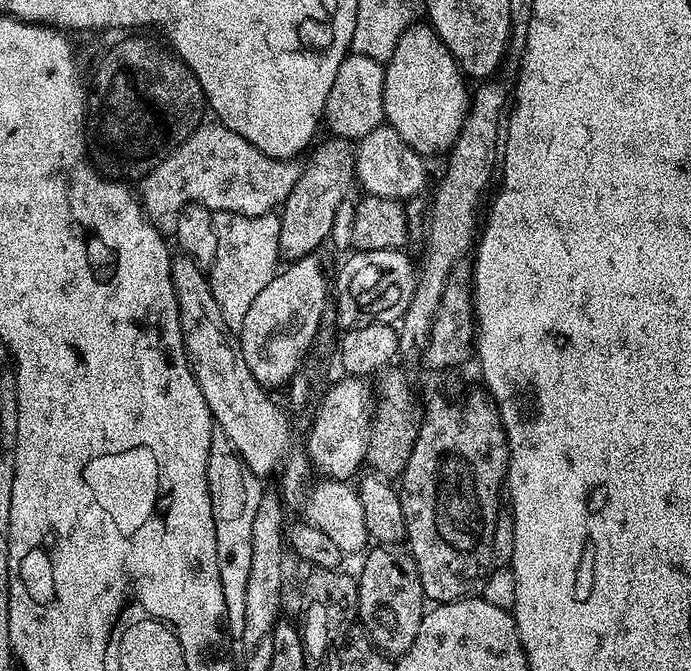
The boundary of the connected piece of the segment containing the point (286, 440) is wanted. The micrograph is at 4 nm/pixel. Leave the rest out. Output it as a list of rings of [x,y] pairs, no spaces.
[[[177,255],[172,261],[172,285],[180,303],[184,351],[188,353],[202,396],[210,406],[215,427],[240,453],[254,475],[267,478],[279,464],[284,464],[279,488],[283,503],[289,509],[304,508],[303,519],[320,528],[346,554],[363,553],[369,547],[370,537],[359,491],[347,480],[320,478],[308,496],[310,461],[303,451],[292,452],[292,424],[287,414],[268,397],[269,389],[263,388],[254,374],[250,374],[250,366],[242,358],[239,335],[226,322],[205,269],[189,256]]]

